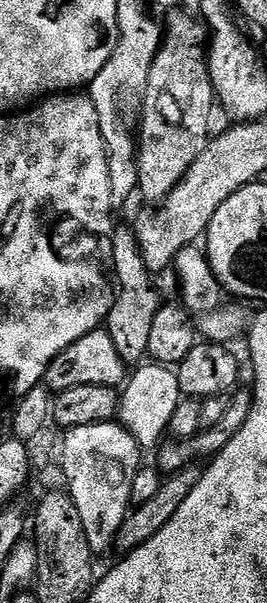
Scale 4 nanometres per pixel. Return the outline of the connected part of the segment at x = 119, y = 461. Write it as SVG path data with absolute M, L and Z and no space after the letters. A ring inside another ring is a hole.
M114 420L72 427L64 435L67 436L63 439L61 466L65 490L73 503L77 505L77 511L81 515L92 554L101 555L109 547L111 549L114 546L117 533L130 512L137 487L139 469L143 463L141 460L143 449L133 435L124 429L121 423Z

